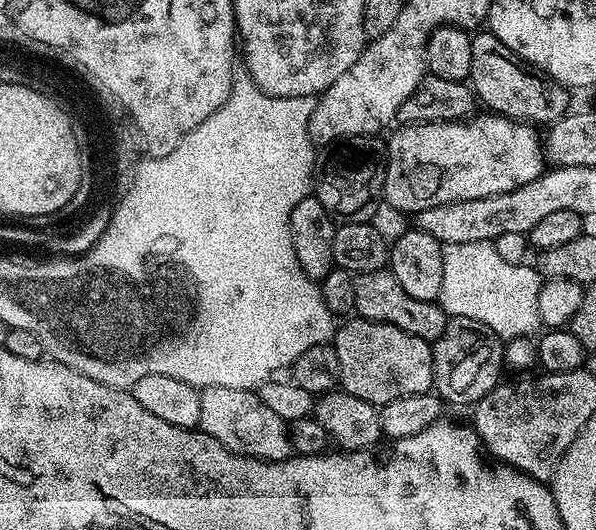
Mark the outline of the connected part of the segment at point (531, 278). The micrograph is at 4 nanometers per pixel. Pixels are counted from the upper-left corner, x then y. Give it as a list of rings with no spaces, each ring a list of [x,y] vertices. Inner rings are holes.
[[[485,240],[447,244],[443,247],[442,261],[443,277],[437,303],[449,317],[484,322],[502,340],[529,337],[536,326],[541,325],[539,290],[542,276],[535,267],[504,261],[495,243]]]

